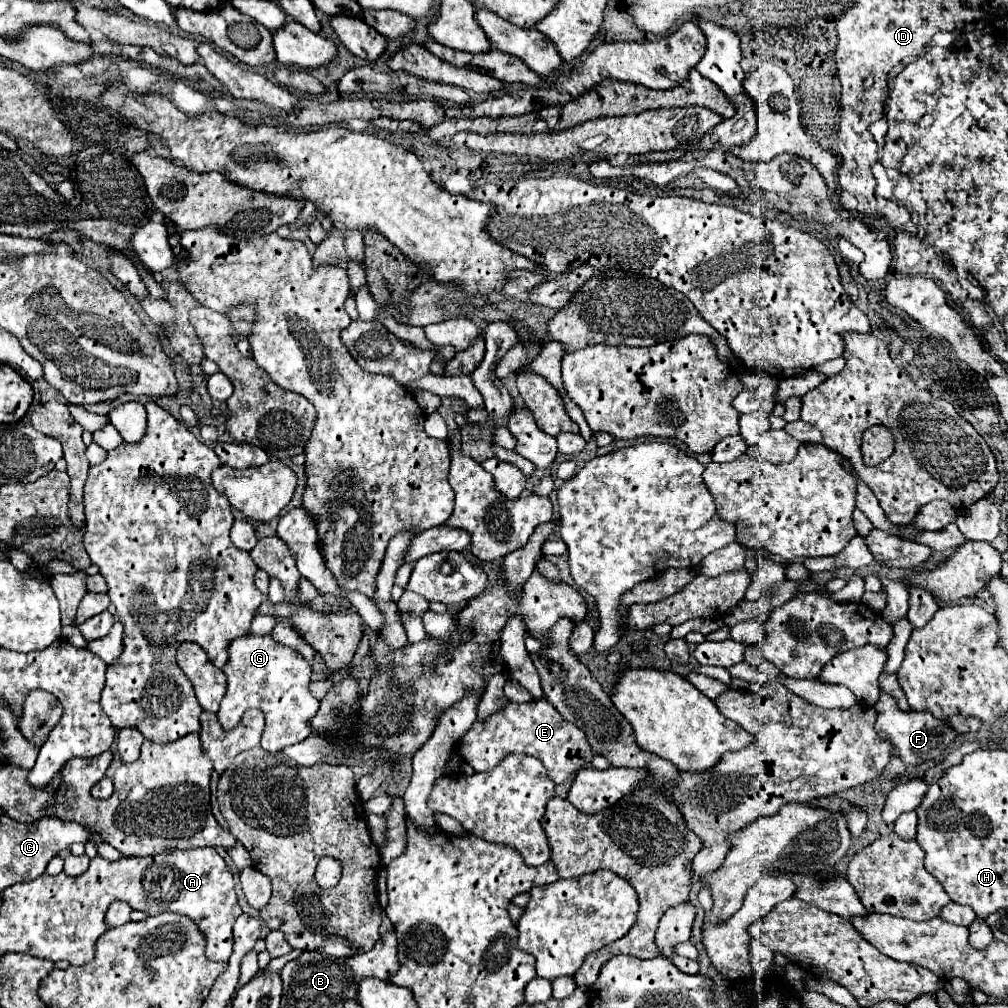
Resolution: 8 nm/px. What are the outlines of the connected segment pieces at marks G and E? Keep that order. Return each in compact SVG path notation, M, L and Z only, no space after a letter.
M246 634L236 638L230 648L230 662L222 668L228 678L228 690L220 704L220 724L224 730L234 728L248 708L260 708L266 716L262 734L262 748L280 752L290 744L302 742L310 736L310 720L318 712L320 702L310 694L310 664L292 648L272 640L270 634Z
M532 700L528 704L508 702L494 716L476 720L472 728L458 740L454 752L458 752L462 760L476 772L492 770L508 754L530 754L544 762L544 768L554 784L562 784L580 768L590 766L594 758L594 750L590 748L584 732L572 722L566 722L546 700Z

